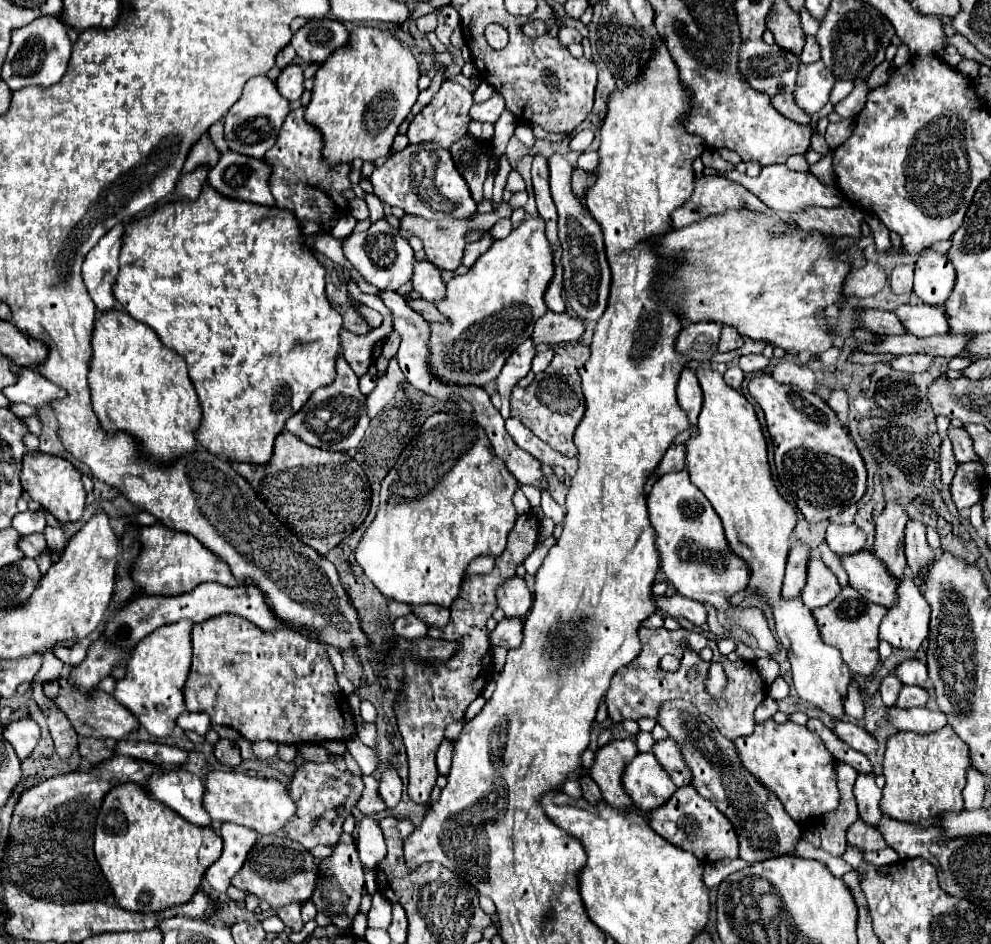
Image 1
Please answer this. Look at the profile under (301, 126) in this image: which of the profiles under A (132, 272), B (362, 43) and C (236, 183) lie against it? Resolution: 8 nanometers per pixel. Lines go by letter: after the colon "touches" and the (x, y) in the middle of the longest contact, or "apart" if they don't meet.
A: touches (289, 209)
B: touches (323, 142)
C: touches (270, 178)

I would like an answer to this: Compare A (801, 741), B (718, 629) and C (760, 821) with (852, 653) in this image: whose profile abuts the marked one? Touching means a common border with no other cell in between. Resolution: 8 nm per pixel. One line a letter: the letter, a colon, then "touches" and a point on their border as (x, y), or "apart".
A: apart
B: apart
C: apart

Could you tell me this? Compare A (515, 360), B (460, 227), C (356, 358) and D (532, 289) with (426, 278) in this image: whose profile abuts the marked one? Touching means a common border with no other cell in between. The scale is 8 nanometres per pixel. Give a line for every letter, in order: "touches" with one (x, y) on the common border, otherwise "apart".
A: apart
B: touches (432, 264)
C: apart
D: touches (445, 295)

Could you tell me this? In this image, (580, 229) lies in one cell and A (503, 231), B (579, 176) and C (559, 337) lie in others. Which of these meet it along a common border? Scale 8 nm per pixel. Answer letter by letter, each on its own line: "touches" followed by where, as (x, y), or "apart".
A: apart
B: touches (572, 186)
C: touches (578, 317)

